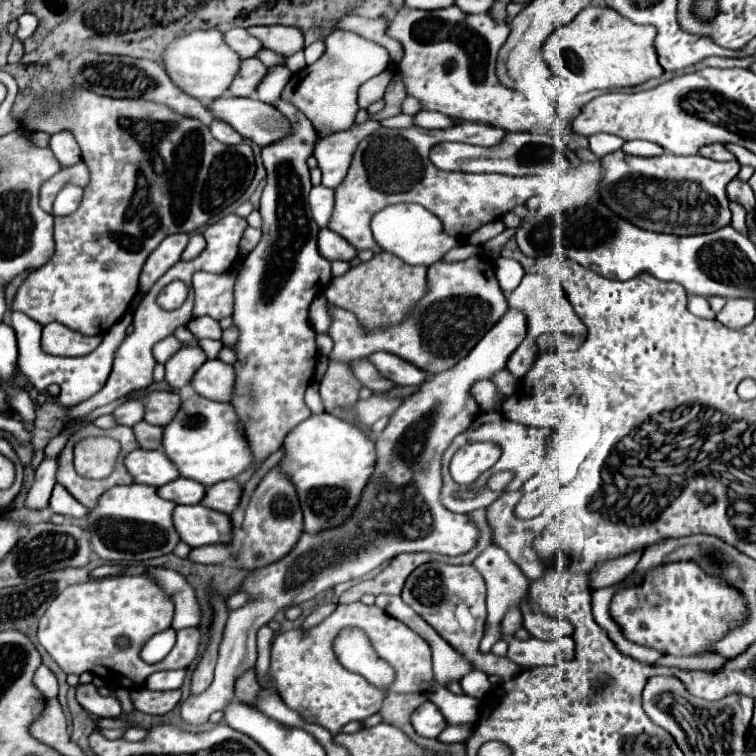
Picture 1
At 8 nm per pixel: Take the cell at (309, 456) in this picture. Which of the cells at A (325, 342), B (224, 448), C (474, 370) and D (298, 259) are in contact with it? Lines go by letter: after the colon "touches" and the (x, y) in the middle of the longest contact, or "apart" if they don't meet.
A: apart
B: apart
C: touches (359, 501)
D: touches (294, 427)

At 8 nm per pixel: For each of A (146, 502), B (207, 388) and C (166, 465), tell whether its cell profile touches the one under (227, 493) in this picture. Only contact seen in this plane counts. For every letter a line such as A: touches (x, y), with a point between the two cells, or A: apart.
A: apart
B: apart
C: apart

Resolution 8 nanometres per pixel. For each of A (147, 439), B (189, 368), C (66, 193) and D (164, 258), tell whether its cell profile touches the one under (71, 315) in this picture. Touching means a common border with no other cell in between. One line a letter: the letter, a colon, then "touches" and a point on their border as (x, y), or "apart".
A: apart
B: apart
C: touches (75, 209)
D: touches (152, 252)

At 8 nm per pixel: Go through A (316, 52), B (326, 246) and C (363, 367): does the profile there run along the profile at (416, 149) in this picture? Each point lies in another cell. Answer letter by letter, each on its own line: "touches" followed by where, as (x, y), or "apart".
A: apart
B: touches (344, 238)
C: apart

